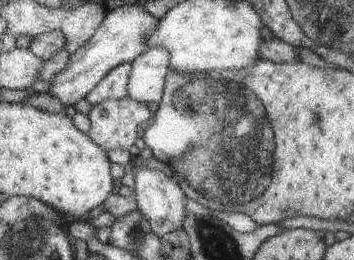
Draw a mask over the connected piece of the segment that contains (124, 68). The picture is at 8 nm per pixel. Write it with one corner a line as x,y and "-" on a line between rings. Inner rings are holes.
129,63
120,64
98,84
97,88
87,97
92,106
97,106
107,99
122,99
128,95
128,83
133,66

